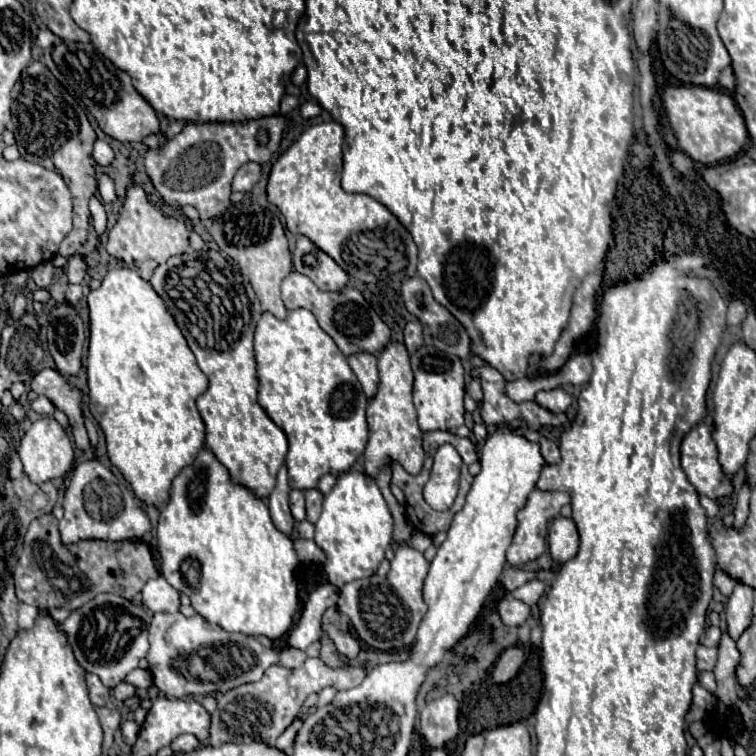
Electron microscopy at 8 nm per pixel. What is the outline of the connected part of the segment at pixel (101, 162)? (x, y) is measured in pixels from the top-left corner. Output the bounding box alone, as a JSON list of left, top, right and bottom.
[92,140,114,166]

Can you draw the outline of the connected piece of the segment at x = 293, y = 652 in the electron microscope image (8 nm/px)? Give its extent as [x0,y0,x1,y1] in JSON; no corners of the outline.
[280,648,306,668]

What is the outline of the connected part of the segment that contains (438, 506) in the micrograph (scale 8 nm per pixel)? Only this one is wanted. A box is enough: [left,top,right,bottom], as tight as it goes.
[422,444,460,510]

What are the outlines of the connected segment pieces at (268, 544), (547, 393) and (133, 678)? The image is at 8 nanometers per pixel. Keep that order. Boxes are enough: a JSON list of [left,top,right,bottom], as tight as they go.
[[158,448,306,640],[536,388,572,412],[124,668,152,690]]

